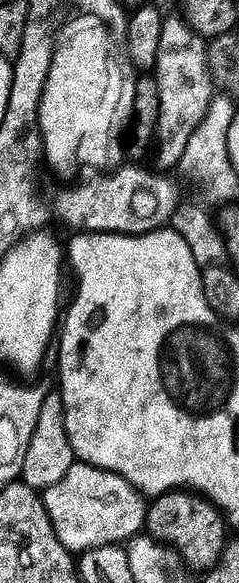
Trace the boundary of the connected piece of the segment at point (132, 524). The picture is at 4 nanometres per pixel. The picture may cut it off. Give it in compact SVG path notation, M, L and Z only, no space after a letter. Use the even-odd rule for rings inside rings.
M77 463L54 487L43 490L44 506L69 554L83 555L103 545L131 542L145 532L149 506L139 489L117 473Z

